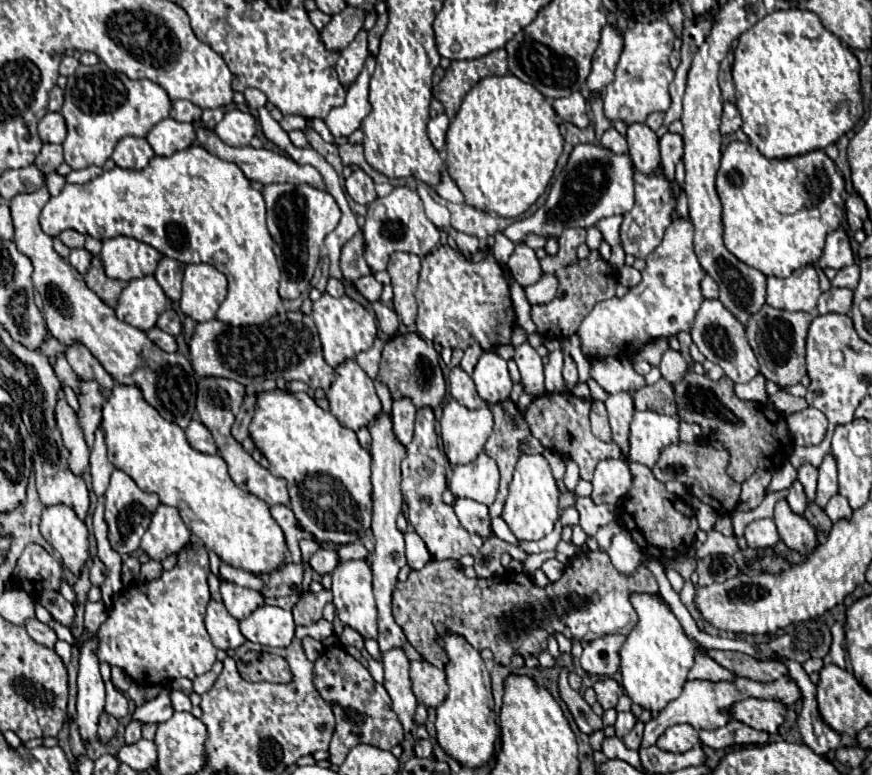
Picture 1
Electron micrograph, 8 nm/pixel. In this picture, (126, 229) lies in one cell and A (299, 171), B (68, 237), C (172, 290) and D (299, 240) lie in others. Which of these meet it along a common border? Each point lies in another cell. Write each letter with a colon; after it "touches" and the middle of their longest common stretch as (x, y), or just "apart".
A: touches (224, 159)
B: touches (71, 229)
C: touches (174, 259)
D: touches (272, 246)

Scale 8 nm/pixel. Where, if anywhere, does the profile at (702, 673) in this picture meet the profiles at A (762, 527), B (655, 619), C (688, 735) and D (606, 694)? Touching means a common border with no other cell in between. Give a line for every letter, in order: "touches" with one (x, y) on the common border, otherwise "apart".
A: apart
B: touches (692, 666)
C: apart
D: apart

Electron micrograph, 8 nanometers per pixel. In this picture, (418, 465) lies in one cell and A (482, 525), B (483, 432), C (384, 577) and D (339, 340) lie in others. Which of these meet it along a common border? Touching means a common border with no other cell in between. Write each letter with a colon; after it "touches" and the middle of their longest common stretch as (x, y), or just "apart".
A: touches (464, 527)
B: touches (438, 431)
C: touches (401, 474)
D: apart

